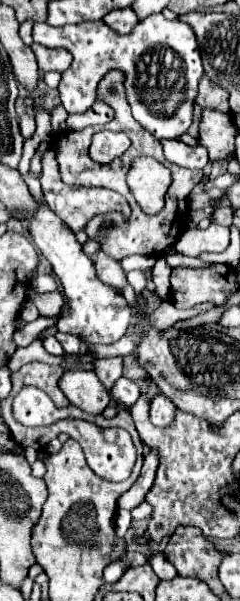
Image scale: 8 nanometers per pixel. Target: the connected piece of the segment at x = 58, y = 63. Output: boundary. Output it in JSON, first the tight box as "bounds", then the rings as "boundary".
{"bounds":[32,43,72,77],"boundary":[[[38,43],[32,45],[32,51],[38,61],[40,75],[44,77],[48,71],[66,71],[72,63],[72,55],[66,49],[48,49]]]}

